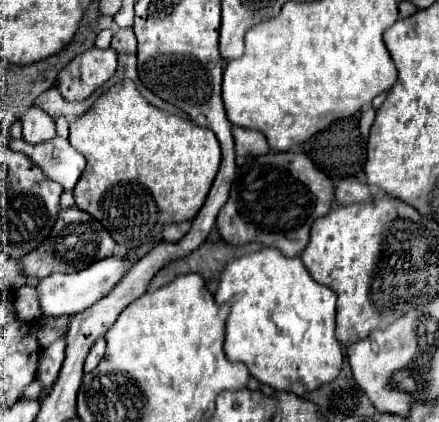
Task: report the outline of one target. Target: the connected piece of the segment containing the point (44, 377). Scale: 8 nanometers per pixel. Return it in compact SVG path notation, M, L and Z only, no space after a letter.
M57 339L53 341L39 359L39 371L37 371L37 379L41 381L41 385L45 389L49 389L55 379L59 377L59 369L63 365L63 357L65 357L65 339Z

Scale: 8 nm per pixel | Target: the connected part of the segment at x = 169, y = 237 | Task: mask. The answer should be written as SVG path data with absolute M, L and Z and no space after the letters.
M171 223L171 225L165 225L163 229L163 241L169 241L169 243L175 243L183 237L183 223Z

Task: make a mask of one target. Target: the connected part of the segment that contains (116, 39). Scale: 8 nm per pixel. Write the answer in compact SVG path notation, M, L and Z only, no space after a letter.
M115 29L111 47L117 53L135 53L137 51L137 39L135 39L133 29Z

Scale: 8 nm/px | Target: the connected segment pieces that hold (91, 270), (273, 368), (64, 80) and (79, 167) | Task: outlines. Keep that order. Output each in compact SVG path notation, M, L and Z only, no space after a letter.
M105 257L103 261L97 261L95 265L89 265L87 269L79 273L53 273L39 283L39 295L41 295L41 311L51 317L61 317L61 315L75 315L91 305L95 305L101 297L105 297L107 291L111 291L129 271L131 263L127 257Z
M265 247L265 249L257 251L257 253L243 255L241 259L231 261L231 263L225 267L225 271L221 273L221 281L219 281L219 289L217 289L217 293L215 293L215 299L217 299L217 303L233 301L233 303L231 303L231 313L229 313L229 319L227 319L227 335L225 335L225 355L227 355L227 359L229 359L229 361L241 361L241 363L245 363L245 365L249 367L249 373L251 373L257 381L261 381L261 383L277 389L277 391L291 391L291 393L295 393L295 395L305 395L307 391L315 391L315 389L319 389L321 385L331 383L331 381L339 375L341 363L343 363L343 351L341 351L341 343L335 339L335 301L337 301L337 295L335 295L335 291L319 285L319 283L307 273L307 269L303 267L303 263L301 263L299 257L285 257L285 255L281 255L277 249L273 249L273 247Z
M91 47L77 55L59 71L57 89L67 101L83 101L117 69L117 53L113 49Z
M9 137L9 145L13 147L13 151L25 153L31 161L35 161L35 165L41 167L49 179L61 183L65 191L71 191L75 187L85 169L85 157L79 155L63 137L55 137L41 145L31 145L23 139Z

